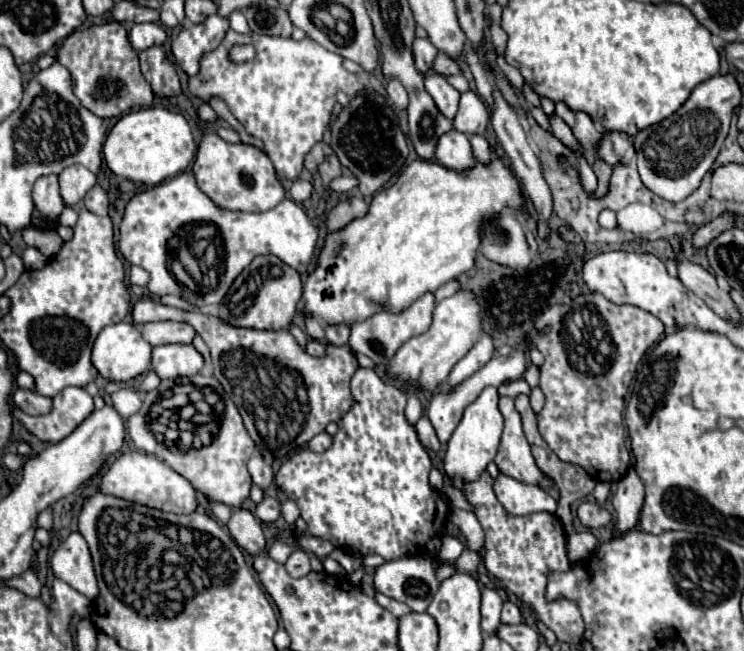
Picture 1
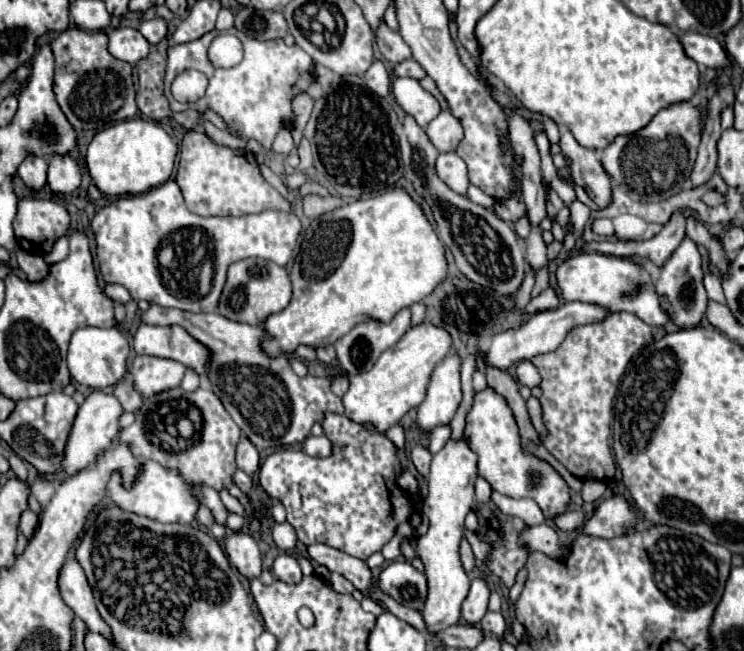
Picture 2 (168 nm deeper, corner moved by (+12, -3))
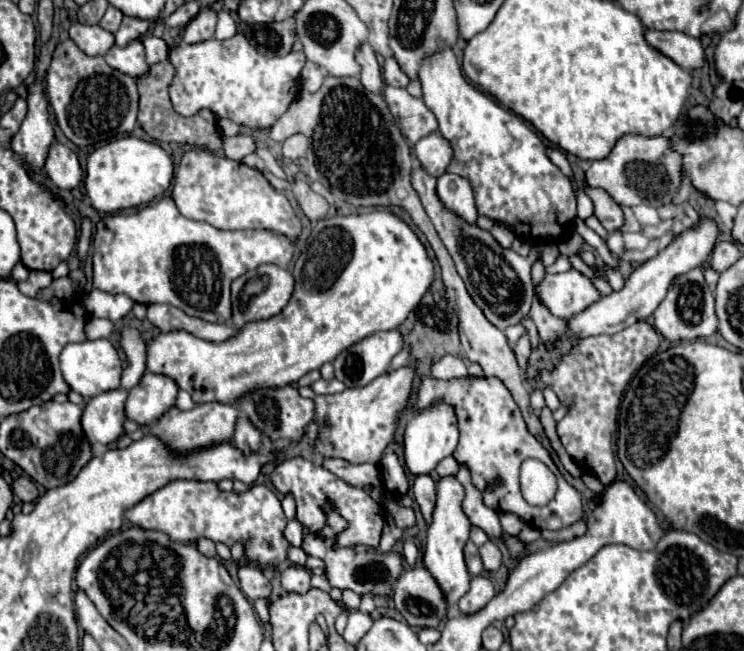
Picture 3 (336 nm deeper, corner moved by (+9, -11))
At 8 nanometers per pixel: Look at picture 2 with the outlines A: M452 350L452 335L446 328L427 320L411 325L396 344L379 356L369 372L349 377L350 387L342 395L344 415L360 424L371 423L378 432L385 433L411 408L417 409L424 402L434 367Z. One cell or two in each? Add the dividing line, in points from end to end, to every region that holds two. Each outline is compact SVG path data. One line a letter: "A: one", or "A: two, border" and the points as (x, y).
A: one

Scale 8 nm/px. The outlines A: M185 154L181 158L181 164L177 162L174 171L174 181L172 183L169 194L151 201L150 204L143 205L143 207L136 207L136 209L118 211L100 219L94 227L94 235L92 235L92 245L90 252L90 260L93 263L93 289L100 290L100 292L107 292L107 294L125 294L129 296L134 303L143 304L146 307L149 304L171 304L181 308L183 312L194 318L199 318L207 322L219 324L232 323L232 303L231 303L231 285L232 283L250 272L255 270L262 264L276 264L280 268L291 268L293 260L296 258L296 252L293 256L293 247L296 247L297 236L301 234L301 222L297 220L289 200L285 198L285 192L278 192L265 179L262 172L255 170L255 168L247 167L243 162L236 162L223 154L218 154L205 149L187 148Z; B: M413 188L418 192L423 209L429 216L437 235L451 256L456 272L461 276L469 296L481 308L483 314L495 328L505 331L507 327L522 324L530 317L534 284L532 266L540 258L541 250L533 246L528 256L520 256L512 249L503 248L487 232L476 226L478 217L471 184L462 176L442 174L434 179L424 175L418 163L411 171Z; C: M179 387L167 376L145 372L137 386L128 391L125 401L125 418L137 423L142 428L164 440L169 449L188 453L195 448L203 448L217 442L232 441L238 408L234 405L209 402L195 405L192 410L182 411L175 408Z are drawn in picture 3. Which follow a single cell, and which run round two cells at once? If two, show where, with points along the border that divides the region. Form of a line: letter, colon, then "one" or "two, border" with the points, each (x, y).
A: two, border (169, 194), (176, 208), (191, 219), (206, 221), (219, 229), (275, 231), (294, 243)
B: two, border (436, 179), (434, 185), (435, 197), (442, 206), (465, 222), (475, 225)
C: two, border (174, 405), (161, 417), (148, 429)

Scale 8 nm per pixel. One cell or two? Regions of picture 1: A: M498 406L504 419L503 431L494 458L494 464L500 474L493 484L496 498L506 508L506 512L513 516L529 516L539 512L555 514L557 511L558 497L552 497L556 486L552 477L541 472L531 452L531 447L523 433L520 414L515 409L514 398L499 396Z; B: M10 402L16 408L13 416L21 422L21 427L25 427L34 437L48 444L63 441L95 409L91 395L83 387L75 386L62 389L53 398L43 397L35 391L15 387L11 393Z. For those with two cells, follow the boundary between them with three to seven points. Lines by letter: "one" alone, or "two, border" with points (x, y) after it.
A: two, border (500, 474), (511, 476), (527, 484), (539, 485), (551, 491)
B: two, border (52, 398), (50, 410), (43, 414), (33, 415), (16, 409)

